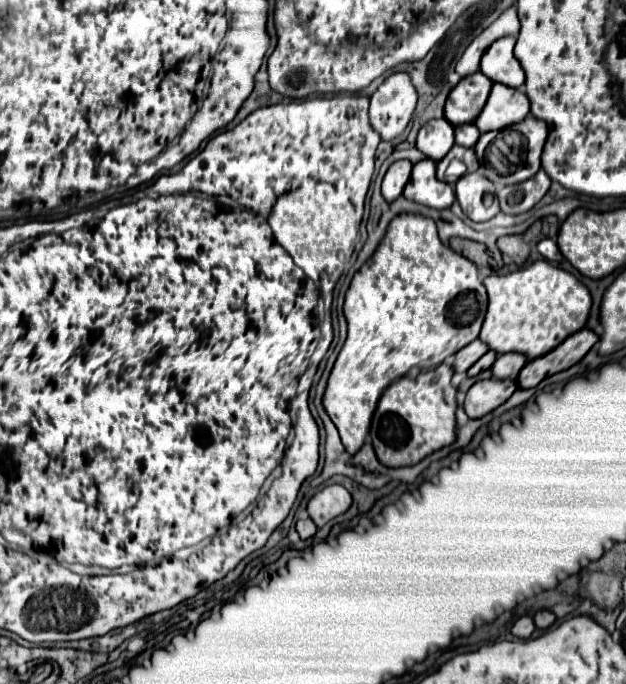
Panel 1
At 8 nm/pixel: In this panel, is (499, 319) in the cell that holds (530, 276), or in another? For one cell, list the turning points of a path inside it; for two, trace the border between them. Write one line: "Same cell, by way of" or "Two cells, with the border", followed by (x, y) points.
Same cell, by way of (510, 294), (502, 318)

